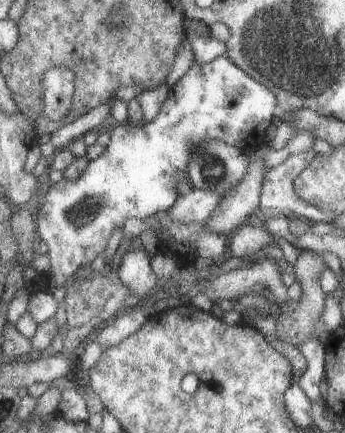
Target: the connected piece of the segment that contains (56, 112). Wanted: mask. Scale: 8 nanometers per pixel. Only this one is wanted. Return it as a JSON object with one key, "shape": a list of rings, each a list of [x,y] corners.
{"shape":[[[49,68],[41,75],[38,90],[42,93],[40,113],[49,121],[59,121],[69,111],[70,97],[75,91],[76,78],[71,69]]]}

